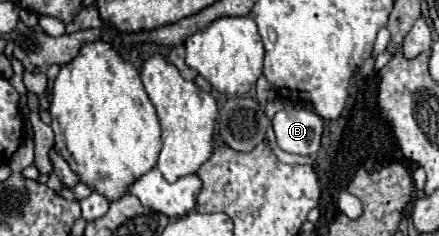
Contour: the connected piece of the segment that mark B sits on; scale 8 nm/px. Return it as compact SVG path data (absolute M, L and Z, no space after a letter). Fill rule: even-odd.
M285 108L275 114L273 130L281 150L309 156L319 150L323 120L307 108Z

